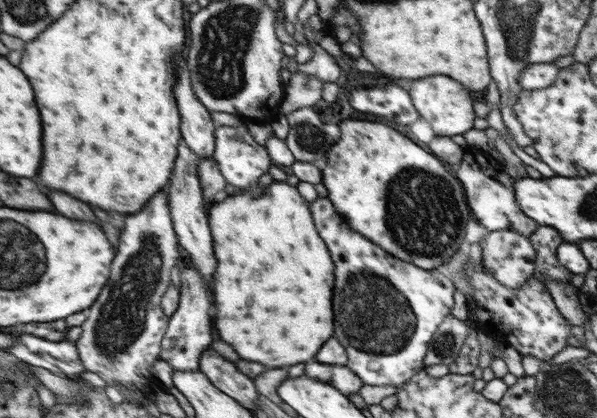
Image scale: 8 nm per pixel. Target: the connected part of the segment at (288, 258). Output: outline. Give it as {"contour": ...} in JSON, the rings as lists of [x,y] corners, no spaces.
{"contour":[[[286,181],[275,182],[262,187],[262,191],[258,197],[250,197],[248,195],[230,195],[226,196],[224,201],[214,203],[208,209],[208,219],[212,219],[212,247],[216,247],[216,259],[220,259],[220,271],[216,271],[216,291],[214,293],[214,331],[218,335],[218,339],[222,339],[224,343],[228,343],[236,355],[244,361],[252,361],[252,363],[260,363],[260,365],[294,365],[294,363],[302,363],[310,357],[314,357],[314,353],[318,351],[318,345],[322,345],[330,335],[332,335],[332,309],[330,309],[330,295],[332,295],[332,261],[328,257],[328,251],[324,247],[324,243],[320,241],[320,237],[314,231],[310,213],[308,213],[309,202],[302,199],[303,196],[298,193],[298,189],[294,186],[286,185]]]}

